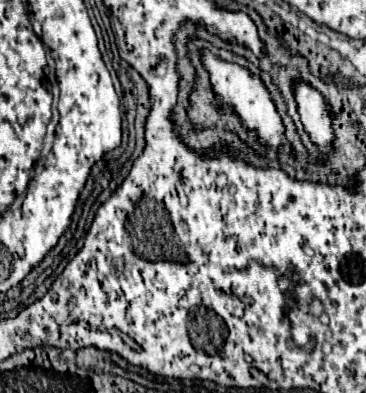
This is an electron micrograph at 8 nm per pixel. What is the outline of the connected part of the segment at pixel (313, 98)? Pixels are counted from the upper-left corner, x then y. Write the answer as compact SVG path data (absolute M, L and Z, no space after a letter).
M302 78L292 80L294 96L298 114L302 118L302 126L310 140L320 150L320 162L324 164L332 154L332 142L334 142L334 130L332 130L332 110L328 100L322 92L318 92L310 82L304 82Z

